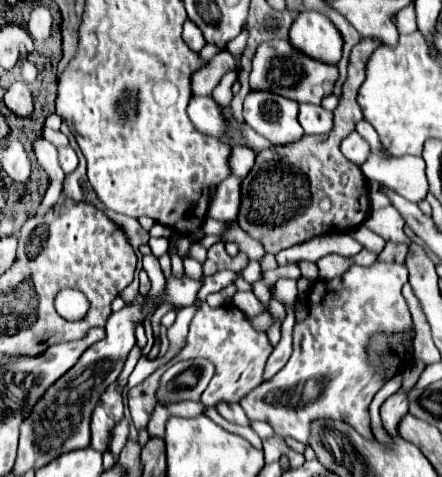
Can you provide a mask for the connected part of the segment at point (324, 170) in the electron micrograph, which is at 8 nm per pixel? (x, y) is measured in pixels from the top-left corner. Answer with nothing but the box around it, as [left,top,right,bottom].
[237,39,379,253]

